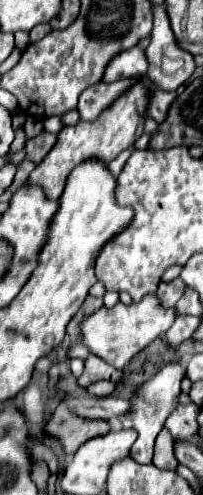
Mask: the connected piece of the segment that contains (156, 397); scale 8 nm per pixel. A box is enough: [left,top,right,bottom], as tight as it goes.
[119,364,185,464]

